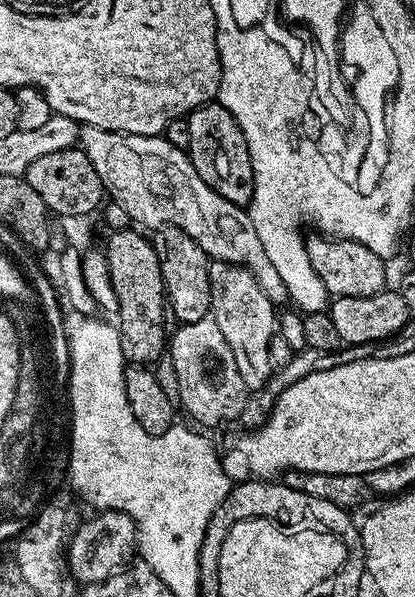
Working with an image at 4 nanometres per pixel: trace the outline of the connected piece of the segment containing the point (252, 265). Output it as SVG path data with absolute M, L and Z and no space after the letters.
M83 127L80 132L80 147L88 154L92 166L96 166L96 174L100 174L100 182L105 195L110 196L135 220L135 225L146 230L162 228L165 224L176 226L188 234L204 250L211 261L223 260L225 264L238 264L246 268L260 282L260 290L268 294L268 298L276 306L287 303L288 297L284 281L272 266L268 254L264 254L264 245L260 242L260 234L256 234L256 226L252 222L249 211L238 208L228 198L220 198L200 174L192 166L189 155L183 149L172 146L172 142L161 136L137 136L127 132L109 132L103 128Z

